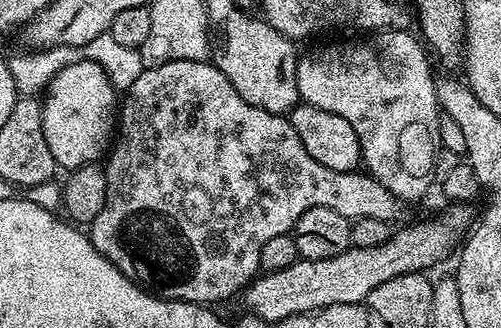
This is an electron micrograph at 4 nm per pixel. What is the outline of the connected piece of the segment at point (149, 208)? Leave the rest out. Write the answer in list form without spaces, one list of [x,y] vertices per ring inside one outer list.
[[[169,60],[159,67],[146,68],[137,81],[127,88],[121,99],[121,118],[117,123],[117,138],[110,148],[105,159],[107,173],[107,192],[105,193],[105,206],[101,213],[89,224],[89,238],[91,244],[125,277],[134,279],[144,291],[151,292],[159,299],[176,299],[186,303],[200,305],[216,305],[222,299],[230,295],[238,296],[260,274],[261,249],[265,249],[265,241],[272,237],[281,237],[294,232],[295,222],[314,207],[333,209],[333,213],[341,213],[341,217],[349,220],[373,219],[394,220],[397,200],[385,185],[381,185],[369,173],[356,169],[353,171],[338,171],[337,169],[325,169],[321,161],[313,161],[305,145],[301,145],[301,137],[297,137],[297,129],[293,129],[290,118],[287,115],[274,115],[265,109],[257,109],[257,105],[249,105],[245,97],[233,89],[229,77],[221,73],[214,62],[201,60]]]

